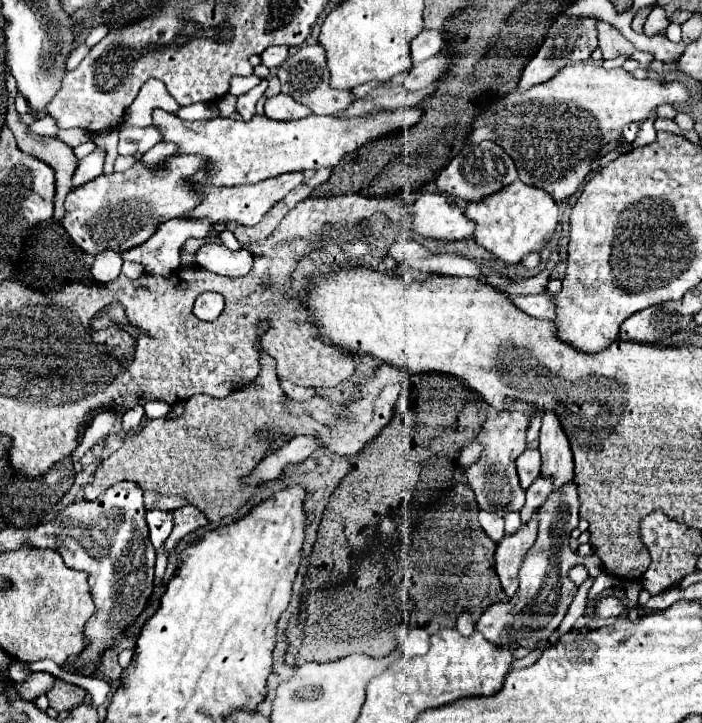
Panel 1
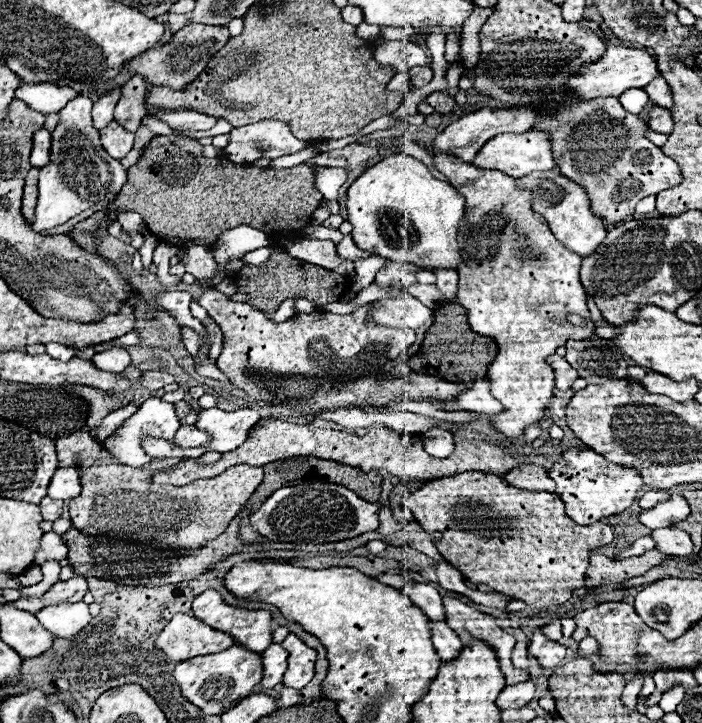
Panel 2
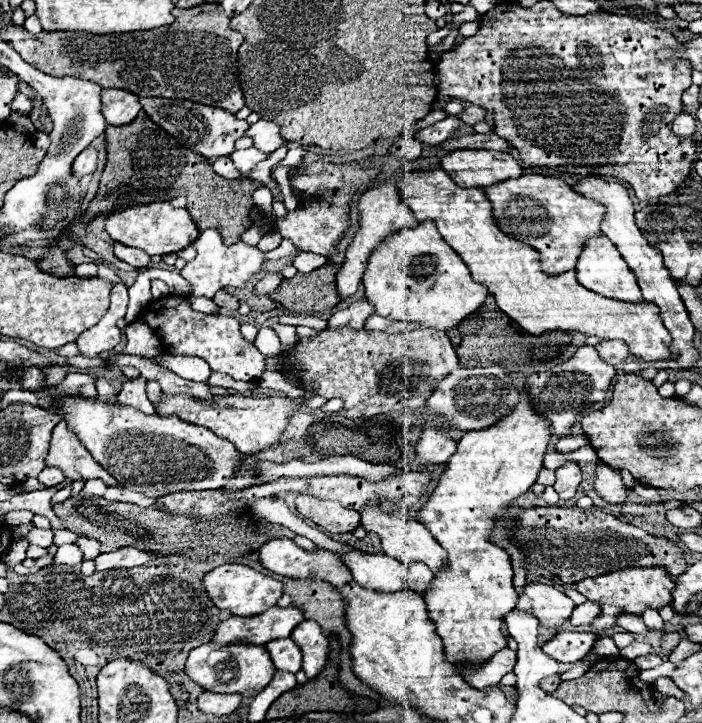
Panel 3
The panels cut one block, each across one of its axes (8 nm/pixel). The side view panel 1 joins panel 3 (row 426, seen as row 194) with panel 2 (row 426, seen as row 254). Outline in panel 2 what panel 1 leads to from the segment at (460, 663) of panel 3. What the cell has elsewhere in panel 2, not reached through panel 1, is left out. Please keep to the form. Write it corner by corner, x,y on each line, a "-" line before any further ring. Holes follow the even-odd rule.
430,150
434,158
434,168
442,172
450,184
464,196
464,216
460,220
460,254
462,264
458,266
458,292
456,300
460,306
468,310
468,324
470,328
480,334
488,336
496,342
498,354
488,368
488,378
492,386
492,394
506,406
506,412
492,416
492,424
498,432
514,438
524,432
526,426
534,422
542,422
544,410
552,400
554,390
554,370
546,364
546,358
556,352
558,346
564,346
566,340
586,338
594,334
594,322
588,312
588,302
584,288
580,284
580,256
576,252
566,250
554,234
550,232
546,220
536,214
530,206
530,194
526,190
516,188
514,178
488,168
478,168
470,162
464,162
458,156
-
570,314
578,314
586,319
583,326
575,326
568,322

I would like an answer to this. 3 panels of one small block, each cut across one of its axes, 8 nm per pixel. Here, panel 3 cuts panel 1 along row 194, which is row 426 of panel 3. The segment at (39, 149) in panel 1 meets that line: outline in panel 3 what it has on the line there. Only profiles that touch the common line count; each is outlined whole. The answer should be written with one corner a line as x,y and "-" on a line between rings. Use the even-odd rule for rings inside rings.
64,420
60,424
56,424
56,428
52,432
52,440
50,440
50,450
48,450
46,464
60,468
64,472
64,476
70,478
72,482
76,482
76,480
84,480
86,482
86,480
100,478
108,486
120,486
116,482
116,478
112,478
90,456
90,452
82,446
82,442
78,440
78,436
74,436
74,432
70,432
66,428

